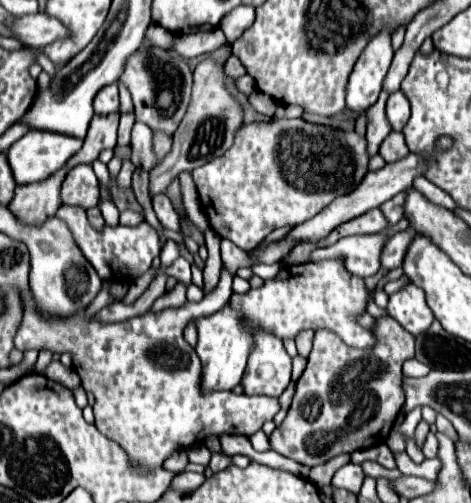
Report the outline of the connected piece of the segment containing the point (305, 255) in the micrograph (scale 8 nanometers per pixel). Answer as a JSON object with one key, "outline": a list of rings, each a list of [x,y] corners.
{"outline":[[[300,244],[300,246],[296,246],[296,248],[290,252],[286,264],[292,266],[292,264],[306,264],[306,262],[310,262],[310,252],[312,252],[312,250],[316,250],[314,244]]]}

